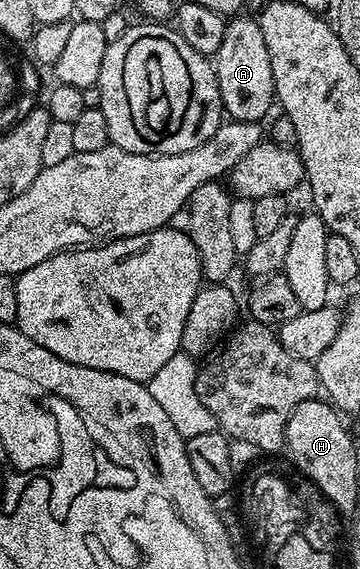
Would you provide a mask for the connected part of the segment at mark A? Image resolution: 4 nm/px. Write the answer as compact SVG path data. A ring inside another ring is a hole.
M232 17L226 25L226 37L215 53L214 66L220 90L223 114L237 123L260 123L274 107L276 86L270 69L270 53L262 37L262 29L255 18Z

